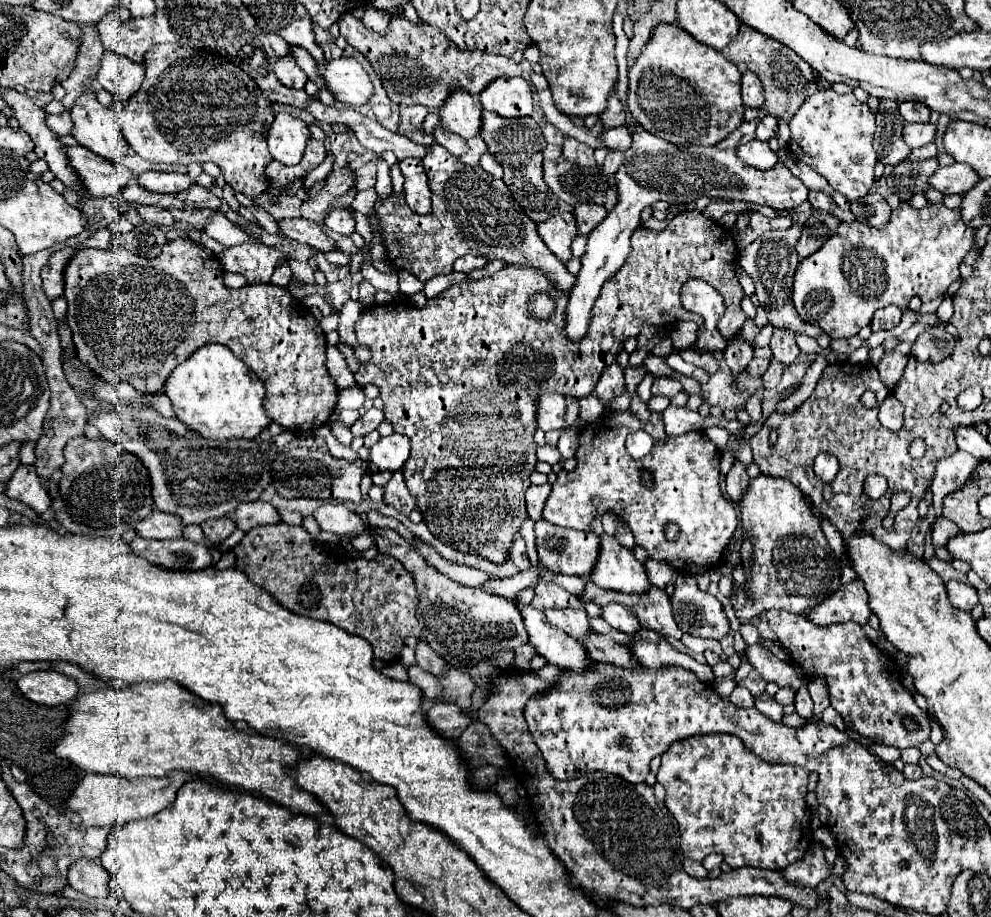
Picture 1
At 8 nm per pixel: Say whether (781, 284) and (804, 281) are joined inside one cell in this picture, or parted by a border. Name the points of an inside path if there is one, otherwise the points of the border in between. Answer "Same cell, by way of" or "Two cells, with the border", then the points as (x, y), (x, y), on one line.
Two cells, with the border (800, 260), (792, 287), (793, 304), (797, 314), (799, 314), (799, 318), (804, 323), (816, 325), (822, 332)

